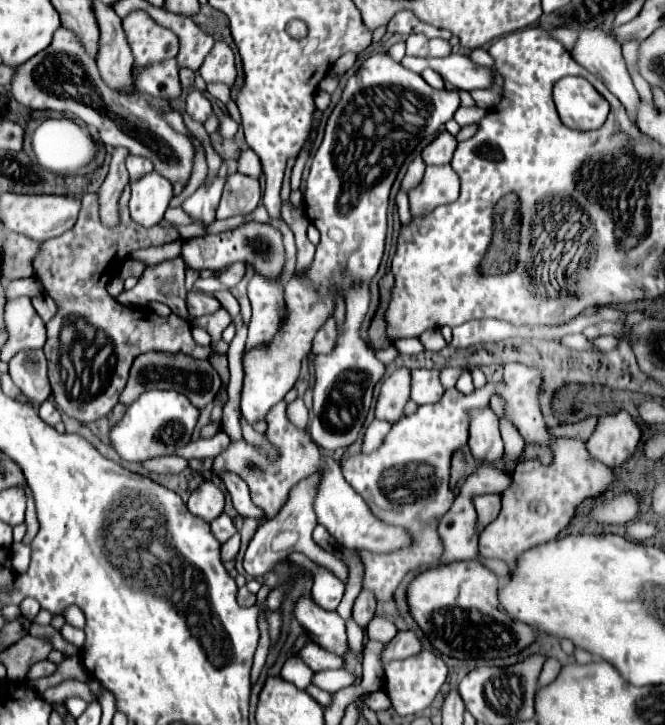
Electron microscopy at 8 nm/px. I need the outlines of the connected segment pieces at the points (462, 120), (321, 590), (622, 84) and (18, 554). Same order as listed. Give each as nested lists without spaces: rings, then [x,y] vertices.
[[[459,107],[453,119],[455,119],[461,127],[465,127],[465,125],[479,123],[483,115],[485,115],[485,109],[479,109],[479,107]]]
[[[293,552],[289,555],[288,560],[294,564],[309,568],[312,573],[315,573],[311,599],[321,609],[335,611],[339,601],[341,601],[341,597],[343,597],[345,585],[341,585],[341,581],[337,581],[337,577],[333,577],[333,573],[327,573],[327,569],[321,569],[319,565],[313,563],[302,553]]]
[[[579,29],[579,35],[577,35],[577,41],[575,41],[575,47],[573,47],[571,55],[589,73],[599,77],[613,95],[619,97],[619,101],[627,109],[627,115],[631,117],[631,121],[635,121],[635,105],[639,101],[639,95],[637,95],[637,91],[635,91],[633,83],[631,83],[631,77],[629,77],[629,73],[625,69],[625,61],[623,61],[623,55],[621,55],[621,45],[615,39],[615,35],[605,31],[605,29]]]
[[[13,543],[11,545],[11,553],[13,553],[13,565],[17,567],[19,573],[23,573],[29,567],[31,545],[27,545],[27,543]]]

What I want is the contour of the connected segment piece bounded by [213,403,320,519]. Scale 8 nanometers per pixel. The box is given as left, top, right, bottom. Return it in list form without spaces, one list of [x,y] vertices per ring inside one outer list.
[[[277,403],[271,409],[271,415],[267,417],[267,437],[281,451],[281,457],[277,461],[267,461],[263,455],[255,453],[247,443],[235,443],[223,455],[215,457],[213,471],[217,473],[217,471],[227,469],[227,471],[237,473],[249,485],[253,503],[265,511],[267,519],[271,519],[287,503],[289,491],[293,489],[293,485],[296,485],[303,478],[310,476],[317,470],[320,452],[318,446],[311,440],[305,429],[297,429],[287,419],[287,405],[281,405],[281,403]]]

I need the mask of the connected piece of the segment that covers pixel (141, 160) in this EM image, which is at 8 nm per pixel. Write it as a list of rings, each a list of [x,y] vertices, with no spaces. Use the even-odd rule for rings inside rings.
[[[129,153],[129,157],[127,157],[127,171],[129,171],[131,181],[135,181],[137,177],[141,177],[141,173],[153,171],[153,163],[147,157],[139,157],[139,155],[131,155]]]

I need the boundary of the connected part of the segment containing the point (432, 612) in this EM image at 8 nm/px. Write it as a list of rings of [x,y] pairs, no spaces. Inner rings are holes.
[[[455,561],[453,565],[439,565],[415,577],[415,581],[407,587],[407,601],[411,615],[419,623],[419,627],[429,637],[431,645],[449,657],[455,659],[503,659],[521,653],[531,643],[537,641],[539,631],[515,617],[511,617],[499,603],[499,579],[493,571],[489,571],[481,561]]]

